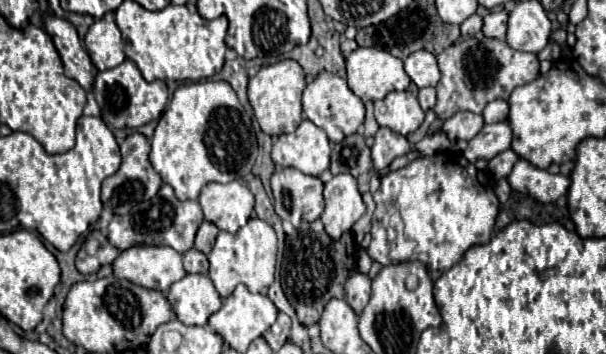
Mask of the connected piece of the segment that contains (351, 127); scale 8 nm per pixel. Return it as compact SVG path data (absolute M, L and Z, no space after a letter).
M321 72L303 92L303 112L319 128L323 128L331 142L341 142L343 138L357 132L365 120L365 106L359 96L355 96L347 82L331 72Z

